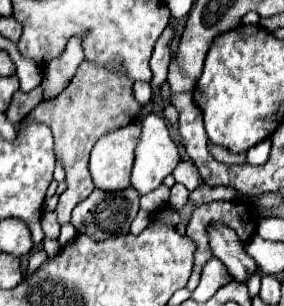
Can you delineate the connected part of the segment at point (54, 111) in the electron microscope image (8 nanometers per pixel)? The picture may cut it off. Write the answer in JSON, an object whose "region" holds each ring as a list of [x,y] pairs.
{"region":[[[83,61],[71,83],[63,89],[63,93],[59,93],[59,97],[51,99],[49,103],[37,105],[29,115],[39,123],[49,125],[53,131],[55,155],[63,161],[67,173],[65,181],[69,185],[69,189],[59,197],[59,205],[55,211],[59,215],[61,225],[69,223],[73,207],[95,189],[95,183],[91,181],[89,173],[89,153],[95,141],[101,135],[113,131],[115,127],[127,125],[141,115],[141,105],[133,97],[133,81],[123,73],[105,69],[97,63]]]}

